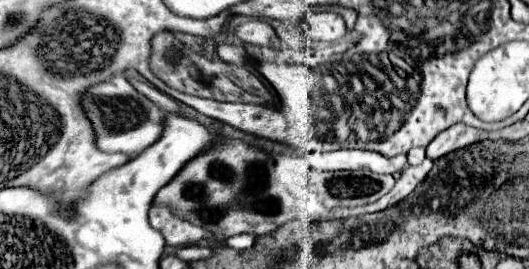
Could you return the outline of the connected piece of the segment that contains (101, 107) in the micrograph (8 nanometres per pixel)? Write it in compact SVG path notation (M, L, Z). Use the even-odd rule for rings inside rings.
M113 75L111 79L89 87L85 97L81 97L81 107L93 123L97 147L105 153L125 153L133 157L155 143L163 131L163 111L137 93L123 75Z

